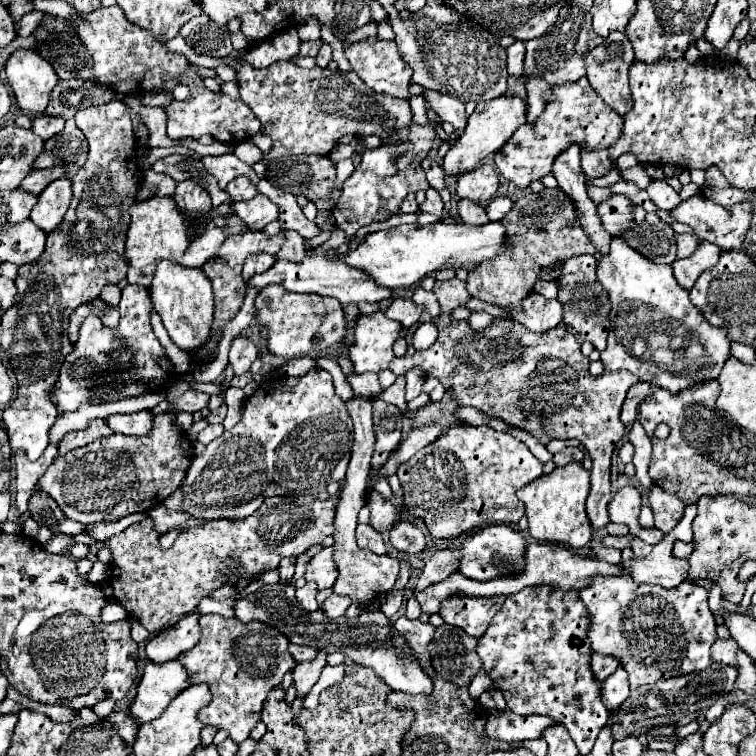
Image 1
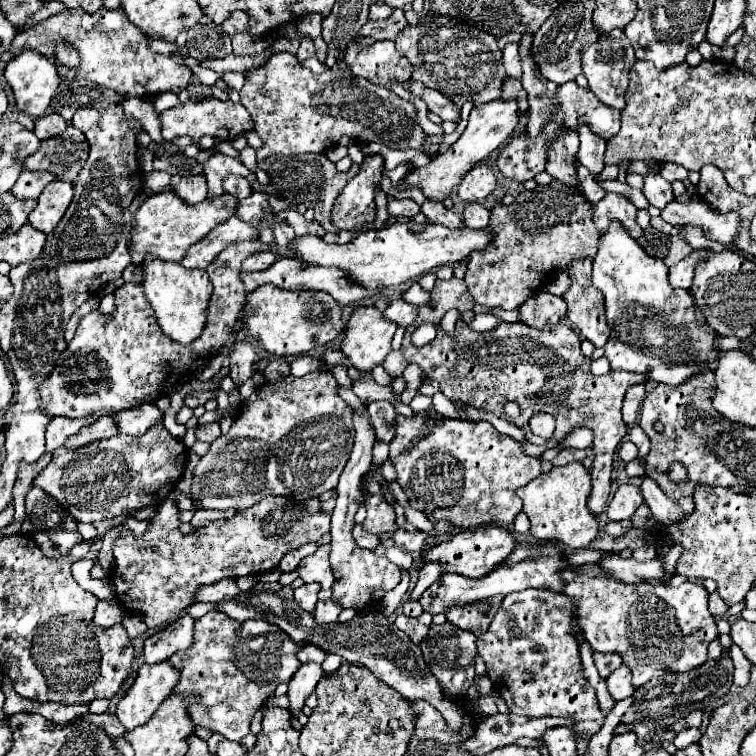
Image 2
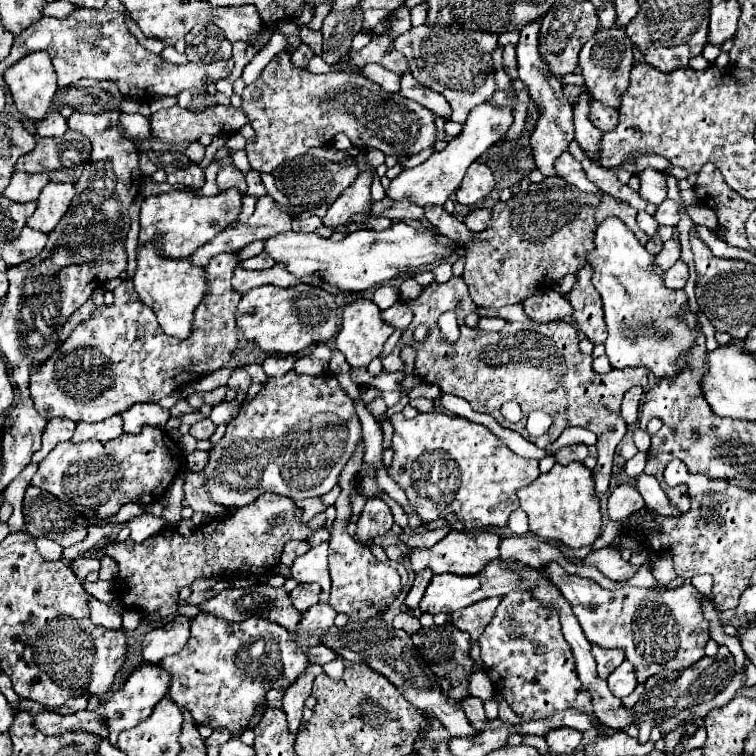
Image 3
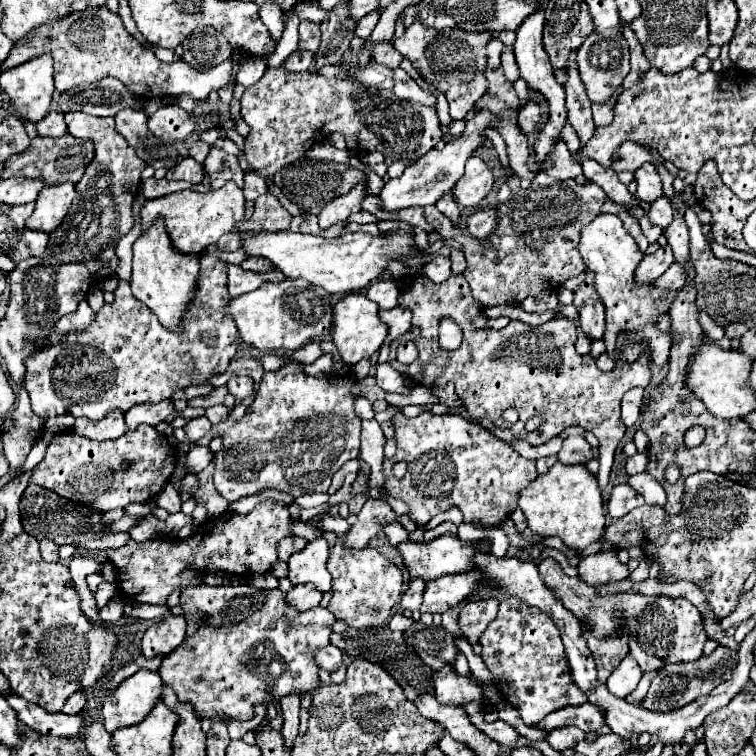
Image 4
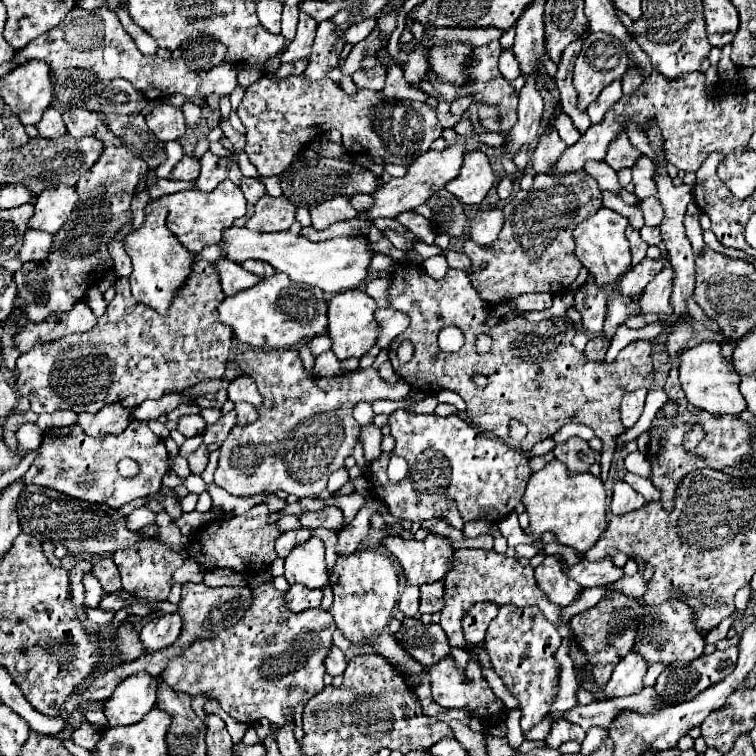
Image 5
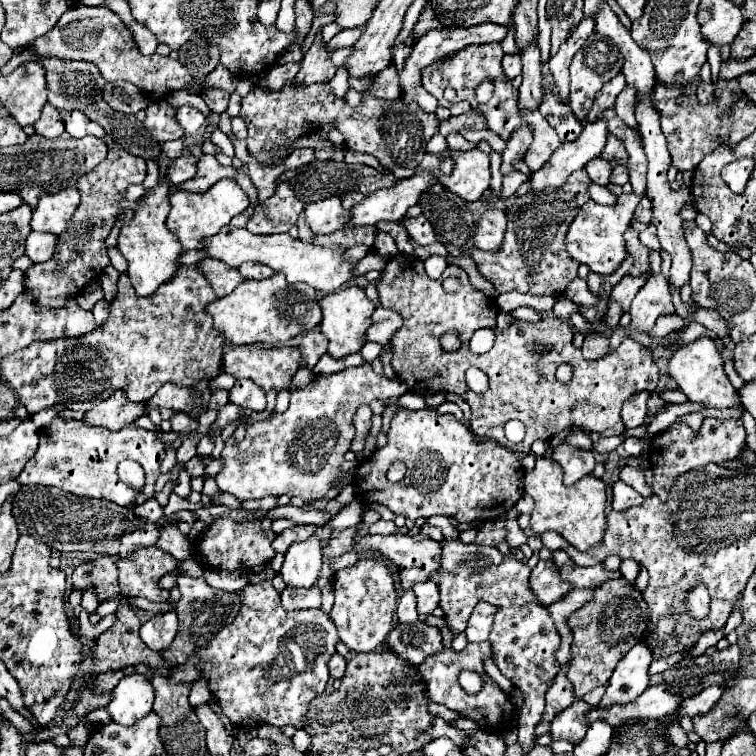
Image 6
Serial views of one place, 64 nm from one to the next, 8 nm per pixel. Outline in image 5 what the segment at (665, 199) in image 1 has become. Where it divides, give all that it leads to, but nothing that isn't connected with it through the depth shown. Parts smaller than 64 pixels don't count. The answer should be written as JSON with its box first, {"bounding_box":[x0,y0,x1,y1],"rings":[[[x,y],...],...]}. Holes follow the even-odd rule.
{"bounding_box":[632,154,656,200],"rings":[[[644,154],[638,156],[638,160],[632,166],[632,182],[636,186],[634,194],[638,196],[638,200],[644,200],[656,194],[656,186],[652,184],[652,168],[654,168],[654,162]]]}

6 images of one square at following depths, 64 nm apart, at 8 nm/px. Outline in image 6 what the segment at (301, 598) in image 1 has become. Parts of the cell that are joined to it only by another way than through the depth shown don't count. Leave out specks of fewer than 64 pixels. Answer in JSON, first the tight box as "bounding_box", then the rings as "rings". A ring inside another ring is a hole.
{"bounding_box":[282,588,320,610],"rings":[[[284,588],[282,608],[284,610],[306,610],[306,608],[320,608],[320,588]]]}

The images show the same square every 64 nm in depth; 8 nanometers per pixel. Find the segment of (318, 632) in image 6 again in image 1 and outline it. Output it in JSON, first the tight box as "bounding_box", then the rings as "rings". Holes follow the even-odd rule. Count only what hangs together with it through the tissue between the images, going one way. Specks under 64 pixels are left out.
{"bounding_box":[176,594,350,744],"rings":[[[332,594],[332,596],[320,606],[320,610],[326,614],[326,618],[338,618],[338,616],[342,616],[342,614],[346,612],[348,606],[350,606],[348,596],[336,596],[336,594]],[[220,614],[200,616],[200,630],[198,644],[192,650],[182,652],[176,660],[184,664],[190,684],[208,684],[210,688],[212,700],[198,712],[198,720],[204,726],[226,730],[230,738],[240,744],[260,720],[262,704],[268,692],[296,666],[292,654],[288,652],[290,642],[268,624],[242,624],[236,618],[224,618]]]}

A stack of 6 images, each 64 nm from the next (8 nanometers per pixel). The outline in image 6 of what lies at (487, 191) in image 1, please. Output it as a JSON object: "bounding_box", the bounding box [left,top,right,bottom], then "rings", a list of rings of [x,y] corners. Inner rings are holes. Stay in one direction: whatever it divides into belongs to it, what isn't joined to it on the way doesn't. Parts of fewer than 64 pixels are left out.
{"bounding_box":[418,148,490,202],"rings":[[[478,148],[460,152],[460,150],[442,150],[438,154],[438,160],[434,162],[434,154],[426,152],[424,160],[418,164],[418,170],[430,170],[444,188],[458,194],[466,202],[480,200],[482,192],[490,186],[490,160],[488,154],[484,154]],[[450,158],[452,160],[452,172],[442,174],[438,164]]]}

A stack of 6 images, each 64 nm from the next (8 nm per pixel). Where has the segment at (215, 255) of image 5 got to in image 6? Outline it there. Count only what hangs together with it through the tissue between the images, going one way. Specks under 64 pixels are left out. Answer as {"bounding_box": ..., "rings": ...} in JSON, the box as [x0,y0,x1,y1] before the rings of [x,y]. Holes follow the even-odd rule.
{"bounding_box":[180,250,207,265],"rings":[[[190,250],[190,251],[185,251],[181,257],[180,257],[180,263],[184,265],[195,265],[197,264],[200,260],[203,260],[204,258],[207,258],[207,254],[204,251],[199,251],[199,250]]]}

